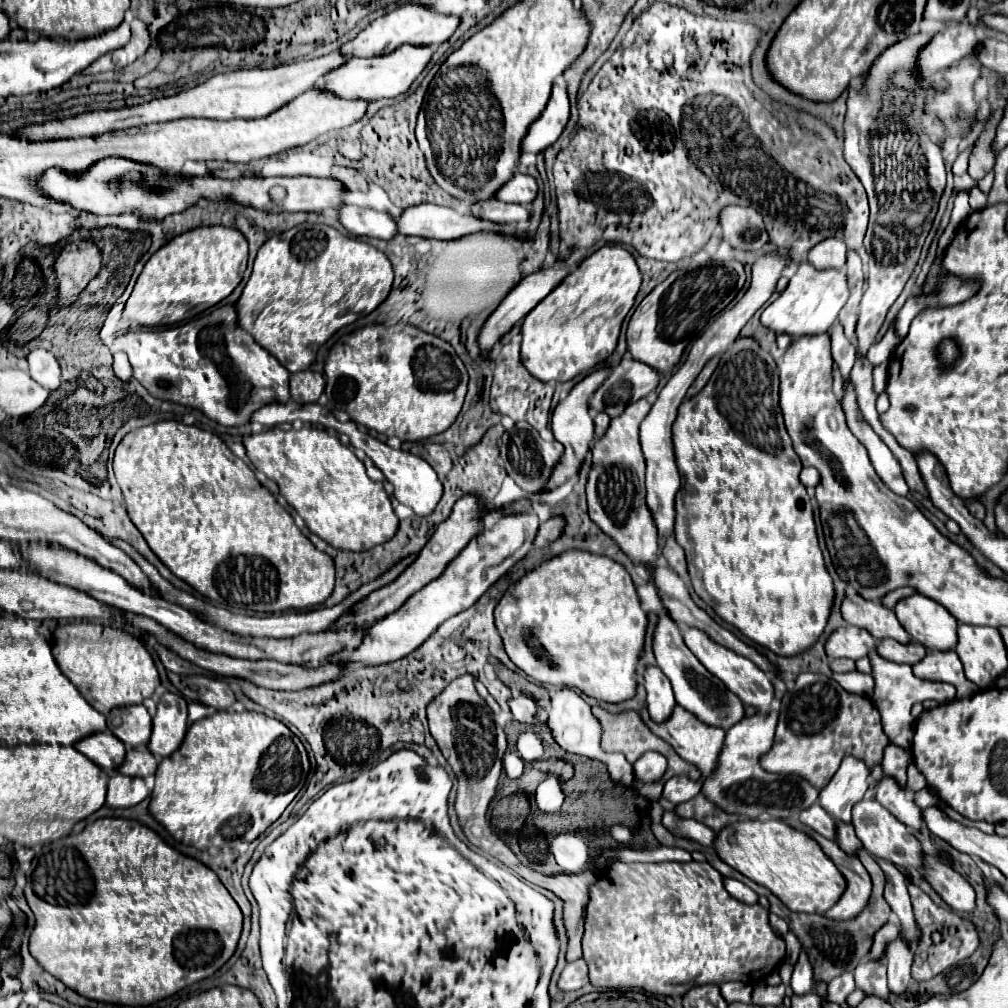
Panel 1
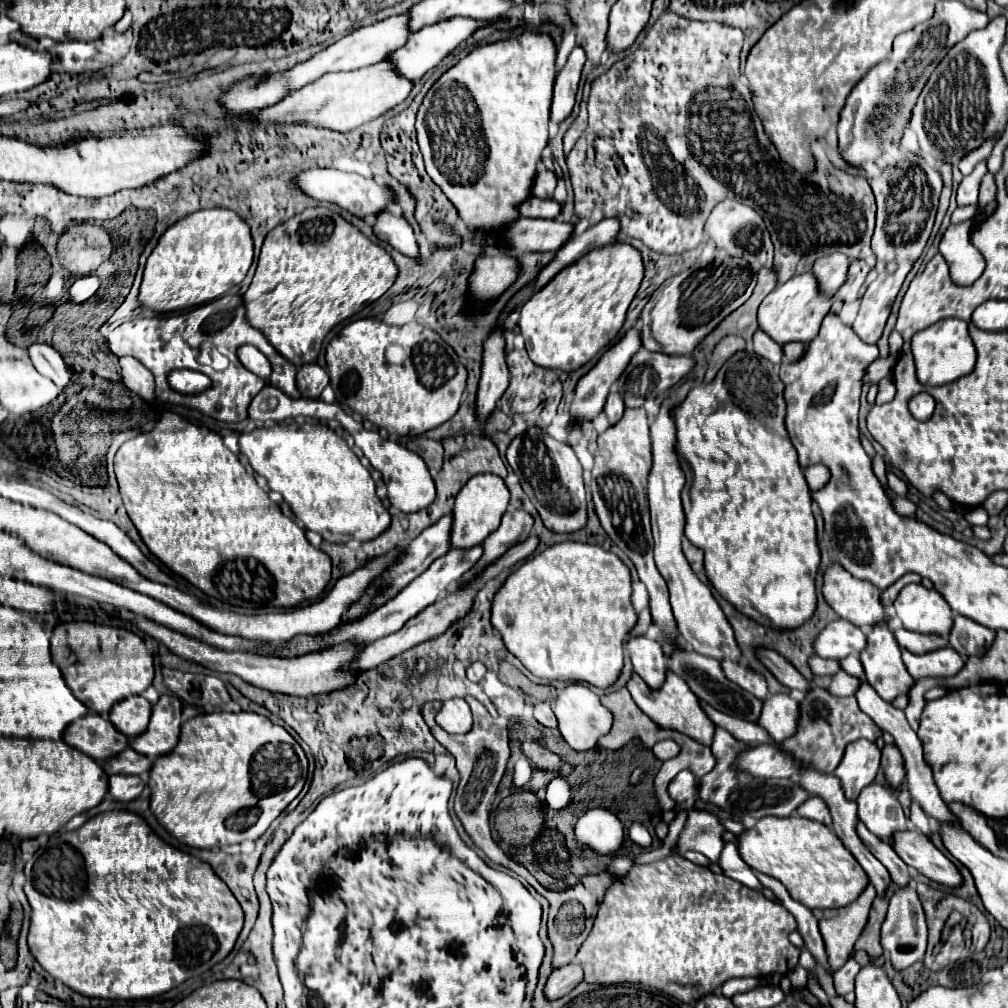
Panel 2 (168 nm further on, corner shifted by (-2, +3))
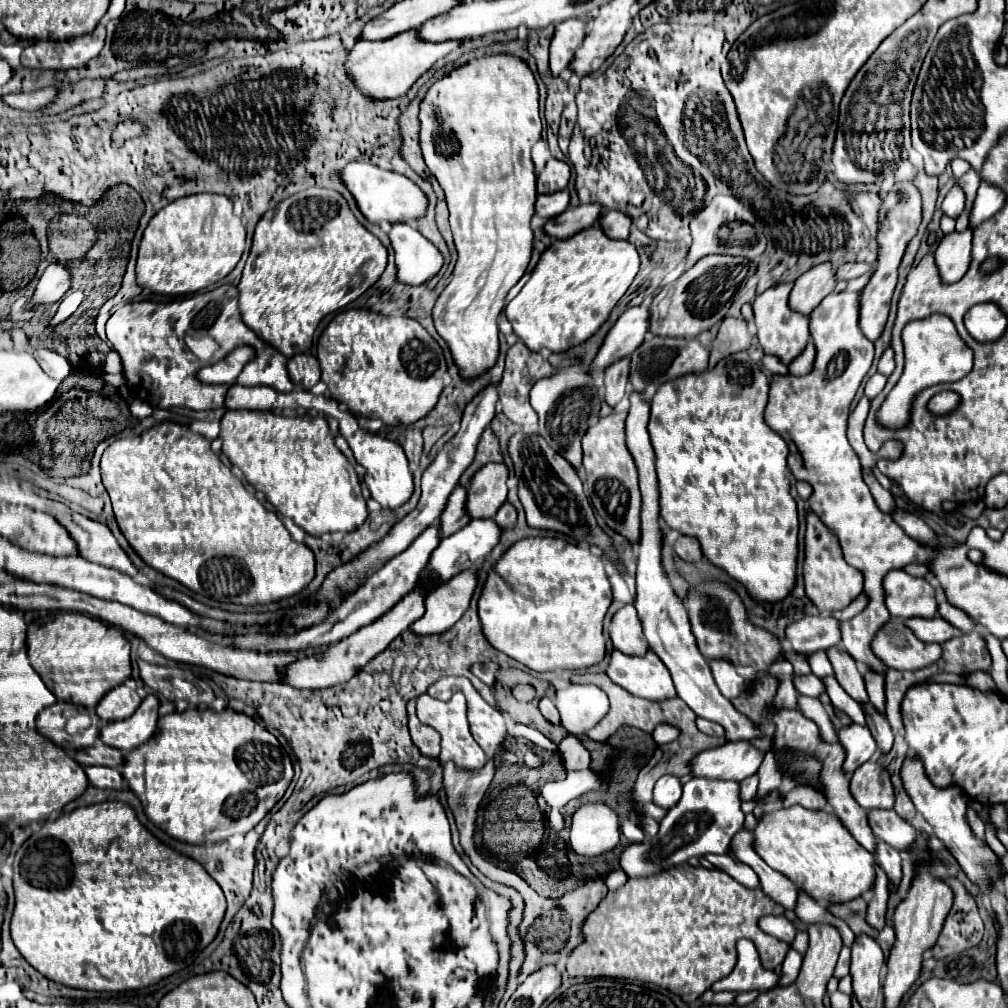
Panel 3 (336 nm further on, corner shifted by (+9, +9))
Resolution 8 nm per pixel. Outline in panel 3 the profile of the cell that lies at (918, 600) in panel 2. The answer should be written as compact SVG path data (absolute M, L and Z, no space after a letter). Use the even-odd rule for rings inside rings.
M890 571L884 577L884 591L892 617L932 619L938 615L936 591L926 579L912 577L904 571Z

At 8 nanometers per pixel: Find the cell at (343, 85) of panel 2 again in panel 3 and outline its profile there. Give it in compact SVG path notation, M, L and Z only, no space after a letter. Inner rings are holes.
M414 29L400 33L392 39L386 41L376 41L376 43L356 43L346 57L346 73L348 79L354 83L354 87L358 89L360 95L374 99L374 101L382 101L382 99L398 99L402 97L412 83L424 73L428 71L438 59L446 57L450 51L454 51L458 47L458 41L448 41L448 43L424 43L420 39L416 39Z

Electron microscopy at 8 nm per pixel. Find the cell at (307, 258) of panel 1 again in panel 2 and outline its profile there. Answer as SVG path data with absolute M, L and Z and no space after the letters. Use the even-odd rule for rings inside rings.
M327 205L311 207L285 223L299 225L279 225L265 237L253 283L243 295L243 301L249 325L259 329L265 335L265 339L285 359L301 367L317 359L323 339L335 325L363 311L395 283L397 265L381 245L369 241L355 225L343 219L333 207Z

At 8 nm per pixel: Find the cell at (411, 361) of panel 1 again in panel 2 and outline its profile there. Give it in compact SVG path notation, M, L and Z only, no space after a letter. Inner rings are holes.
M375 317L351 321L339 331L335 339L329 341L325 359L331 375L331 387L337 395L337 403L353 409L361 417L369 419L371 423L393 435L421 435L429 429L435 429L449 421L463 401L463 389L467 381L467 369L463 361L433 329L423 327L419 323L391 327ZM393 343L401 345L407 351L407 359L401 365L391 365L385 359L385 349Z

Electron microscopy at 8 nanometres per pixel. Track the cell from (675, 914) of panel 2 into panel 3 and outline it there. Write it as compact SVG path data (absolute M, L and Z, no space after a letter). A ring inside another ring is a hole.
M680 863L648 877L630 877L618 891L608 891L600 905L586 917L582 927L584 941L568 955L566 973L570 977L648 981L672 991L684 1003L694 1005L714 981L730 975L734 969L738 939L750 939L756 945L764 969L776 969L784 961L790 945L760 931L758 919L762 915L784 915L784 907L768 899L760 887L748 889L718 869Z

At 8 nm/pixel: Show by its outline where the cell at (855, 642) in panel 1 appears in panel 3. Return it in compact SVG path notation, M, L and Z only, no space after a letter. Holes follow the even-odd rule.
M832 615L804 617L788 627L786 639L798 653L804 655L812 655L816 651L828 651L830 647L842 641L840 621L834 619Z

